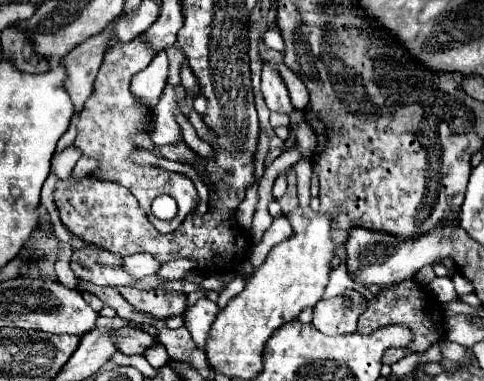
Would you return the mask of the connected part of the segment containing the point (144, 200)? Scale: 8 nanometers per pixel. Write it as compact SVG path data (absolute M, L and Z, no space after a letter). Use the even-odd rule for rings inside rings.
M137 37L129 43L119 43L119 45L115 45L113 49L107 51L105 61L103 61L103 65L99 69L99 75L97 75L97 81L95 81L95 91L85 101L85 109L77 117L79 123L77 123L75 147L81 149L81 153L85 157L95 157L101 163L99 169L93 171L93 175L97 179L117 181L117 183L125 185L137 197L139 205L147 213L153 227L159 233L173 233L173 231L179 229L183 219L191 211L195 211L195 207L199 203L199 195L197 195L197 189L195 189L193 181L185 175L171 173L171 171L165 171L165 169L157 169L153 165L135 165L129 159L129 153L133 149L137 149L135 141L133 141L133 135L137 135L139 131L149 131L151 129L151 113L143 103L139 103L139 99L135 99L131 95L129 83L131 83L131 77L135 73L139 73L141 69L145 69L149 65L153 55L155 53L149 47L145 47L141 37ZM157 195L171 195L177 201L177 215L171 221L161 221L153 215L151 203Z

